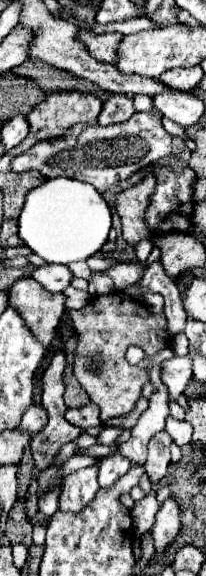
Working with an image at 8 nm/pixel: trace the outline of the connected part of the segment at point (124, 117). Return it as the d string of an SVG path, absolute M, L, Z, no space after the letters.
M112 95L104 107L102 113L98 117L100 125L114 125L114 123L124 123L134 115L134 107L132 107L132 97L128 95Z

